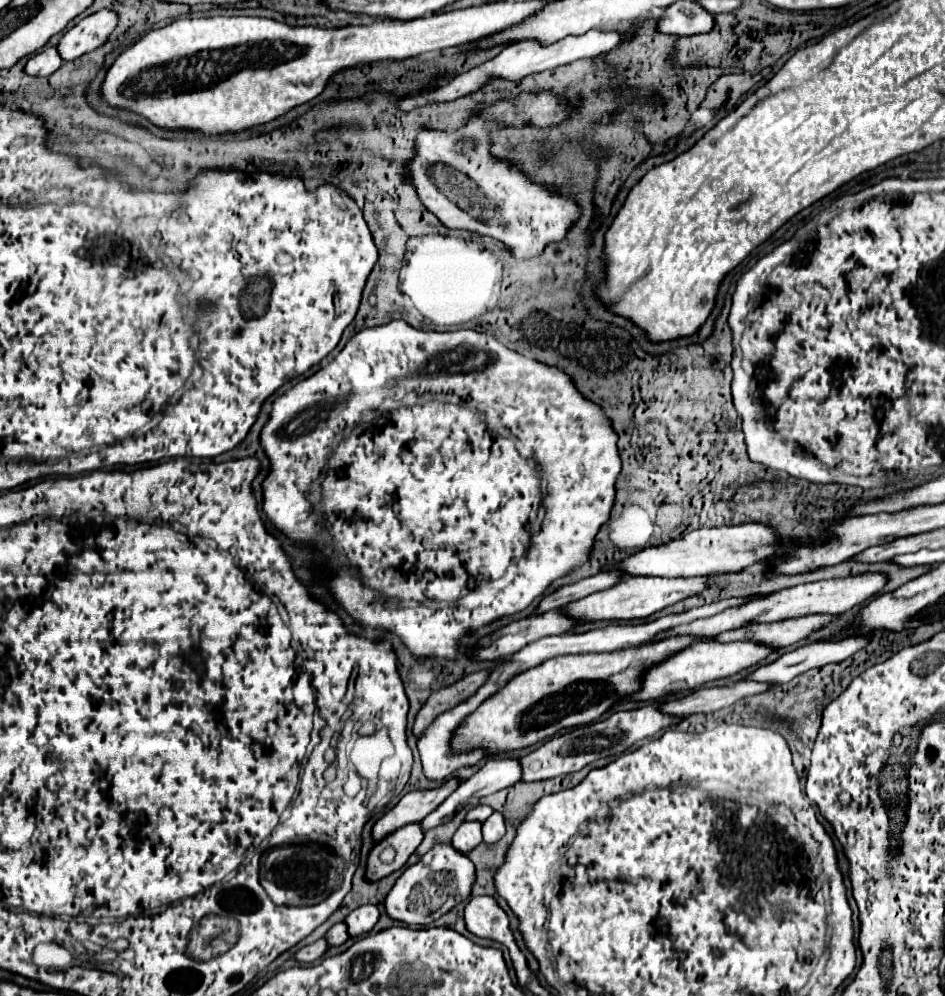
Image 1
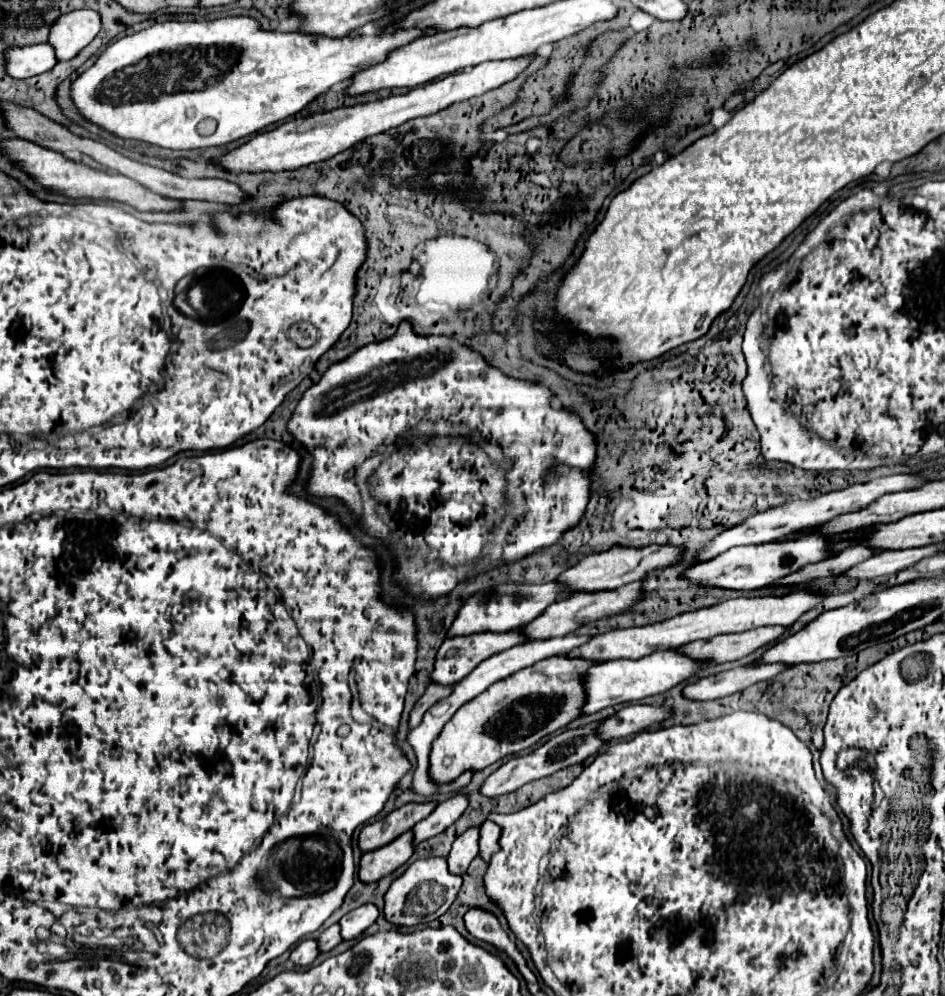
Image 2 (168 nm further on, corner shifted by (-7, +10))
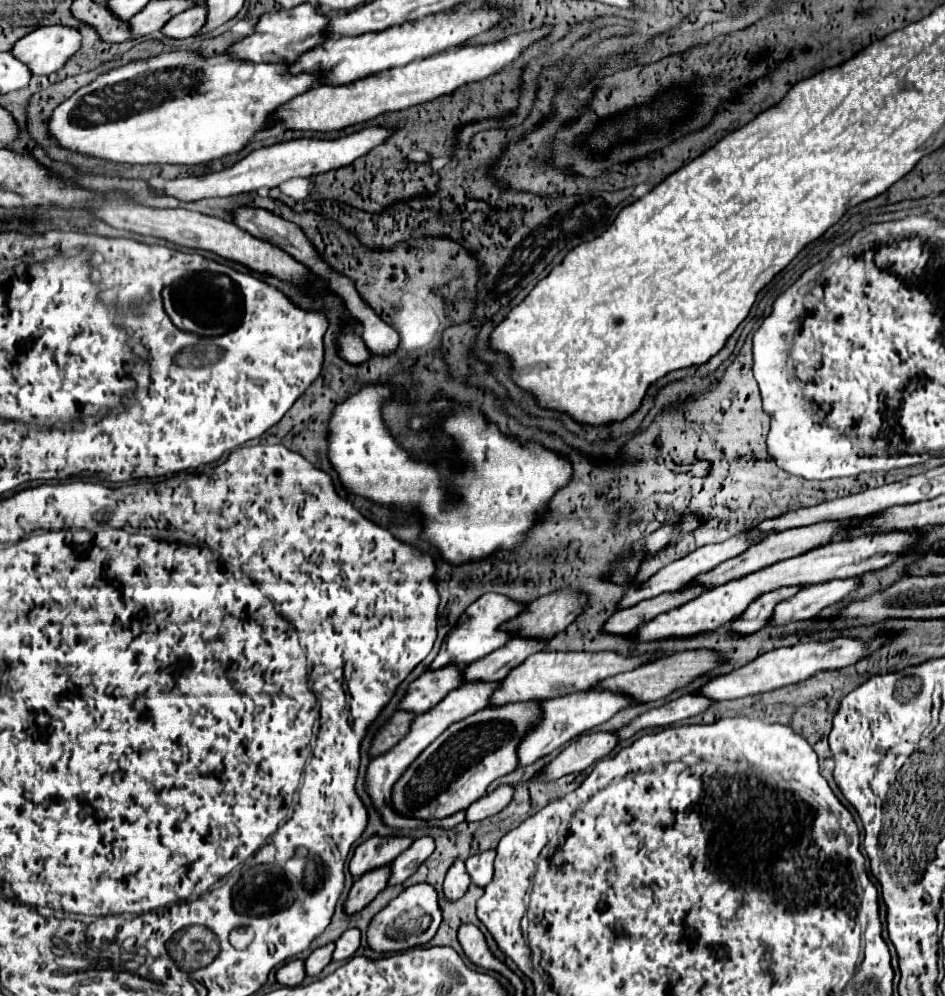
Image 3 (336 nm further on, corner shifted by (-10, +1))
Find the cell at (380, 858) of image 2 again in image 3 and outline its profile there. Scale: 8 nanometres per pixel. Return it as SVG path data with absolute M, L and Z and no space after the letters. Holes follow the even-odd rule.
M390 863L376 867L372 871L366 871L362 877L358 877L358 881L354 881L350 895L344 903L344 911L346 913L356 913L360 909L364 909L380 891L384 891L388 887L390 881Z

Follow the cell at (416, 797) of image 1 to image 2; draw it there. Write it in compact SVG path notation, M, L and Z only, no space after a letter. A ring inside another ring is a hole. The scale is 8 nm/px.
M405 804L403 808L387 814L383 820L367 824L359 834L361 852L371 852L393 842L397 836L411 830L419 820L427 818L433 808L435 804Z

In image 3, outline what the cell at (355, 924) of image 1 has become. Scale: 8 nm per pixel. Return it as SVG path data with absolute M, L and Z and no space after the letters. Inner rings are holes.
M348 929L340 935L340 939L336 941L336 951L334 951L334 959L336 961L344 961L350 959L356 949L360 947L360 929Z

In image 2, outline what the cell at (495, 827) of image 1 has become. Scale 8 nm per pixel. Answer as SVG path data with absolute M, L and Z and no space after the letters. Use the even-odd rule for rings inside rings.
M487 820L487 822L481 826L481 830L479 830L479 858L481 858L481 860L489 862L491 854L493 854L495 850L499 850L499 844L497 844L499 836L501 836L501 828L499 828L495 822Z

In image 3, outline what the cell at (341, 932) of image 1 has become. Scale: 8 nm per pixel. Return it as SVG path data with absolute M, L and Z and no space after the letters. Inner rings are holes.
M328 943L328 945L312 951L312 955L306 959L306 973L318 975L332 961L332 953L334 953L334 943Z

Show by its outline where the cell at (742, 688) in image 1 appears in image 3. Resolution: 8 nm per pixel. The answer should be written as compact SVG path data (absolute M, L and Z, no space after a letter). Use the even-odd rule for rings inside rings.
M596 731L580 735L578 739L570 741L568 747L564 747L562 753L550 765L546 765L546 769L542 771L542 779L554 781L562 775L584 771L594 761L604 759L618 743L620 737L614 731Z

